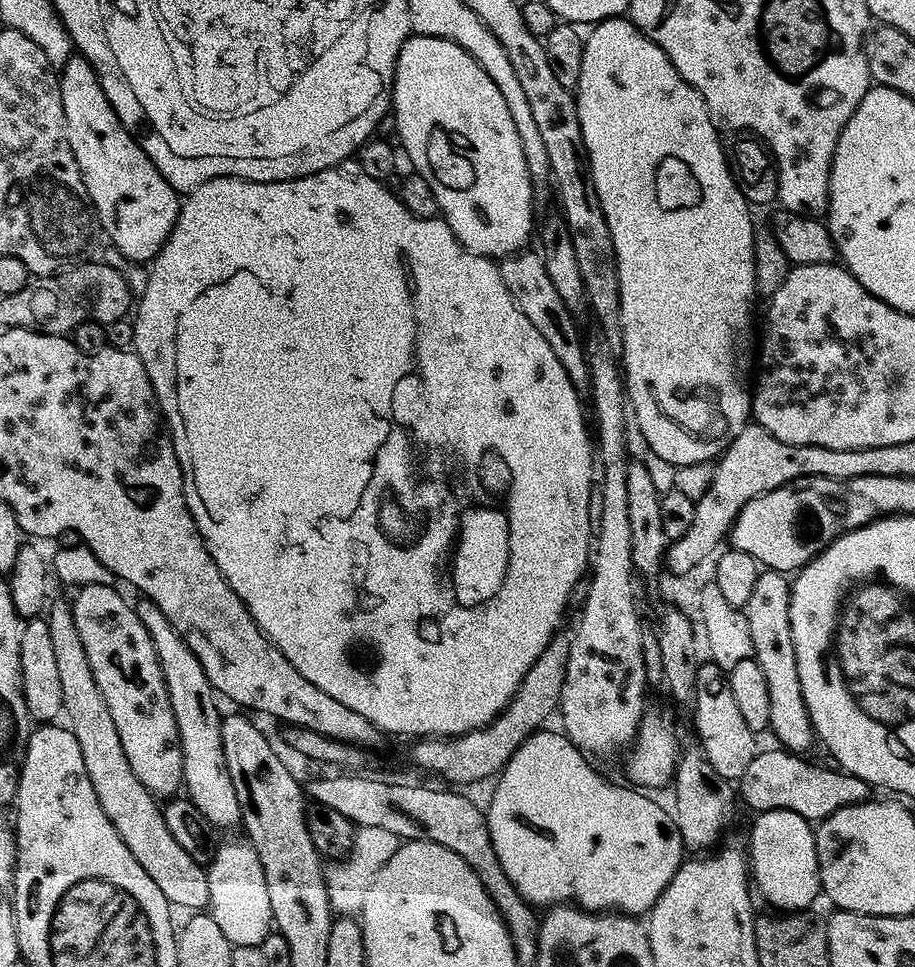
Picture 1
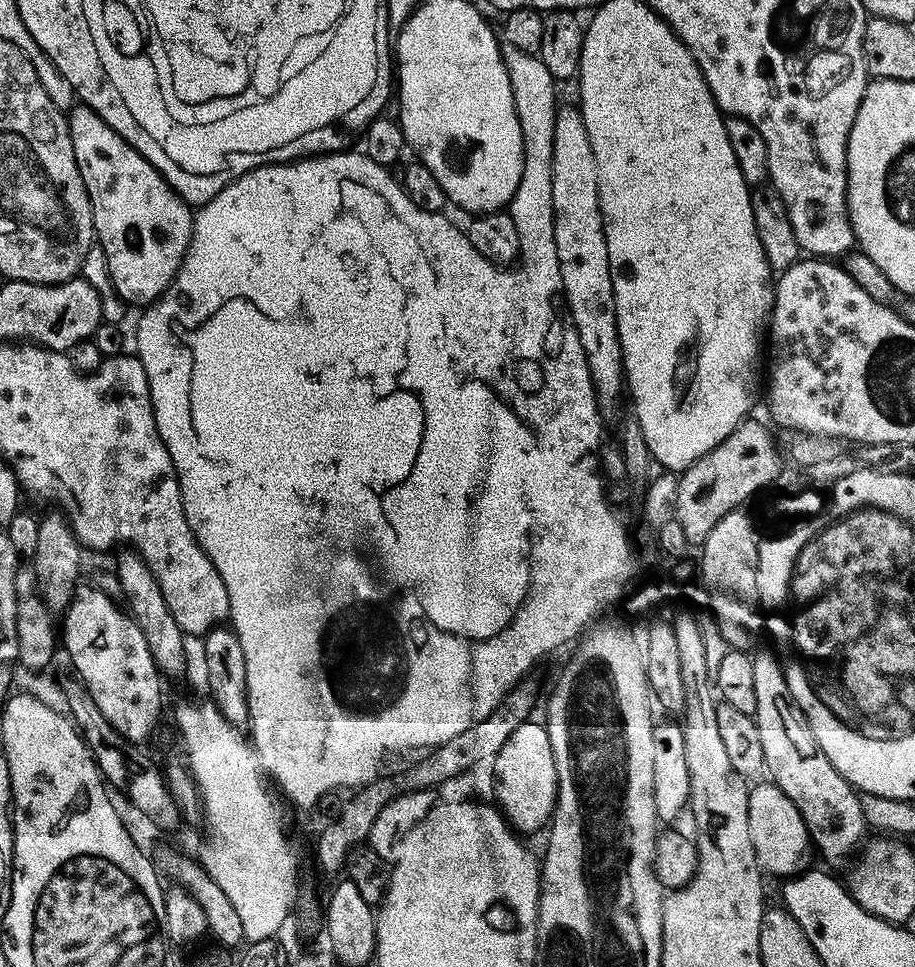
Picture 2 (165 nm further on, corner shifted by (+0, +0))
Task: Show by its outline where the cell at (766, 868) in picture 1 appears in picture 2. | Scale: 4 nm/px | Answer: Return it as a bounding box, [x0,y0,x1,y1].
[748,782,814,878]

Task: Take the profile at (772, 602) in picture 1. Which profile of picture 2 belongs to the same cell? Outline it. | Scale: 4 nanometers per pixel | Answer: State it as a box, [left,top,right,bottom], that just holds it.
[754,651,866,864]

